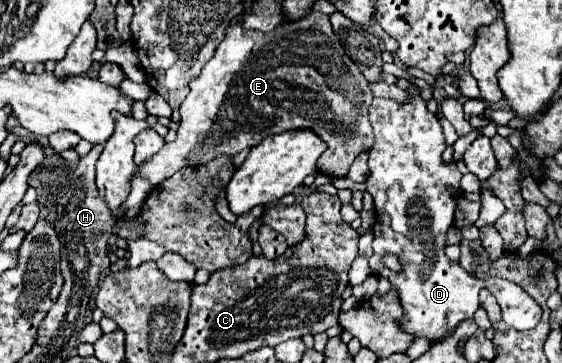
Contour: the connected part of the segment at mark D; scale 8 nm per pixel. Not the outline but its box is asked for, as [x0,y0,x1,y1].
[367,85,483,343]

